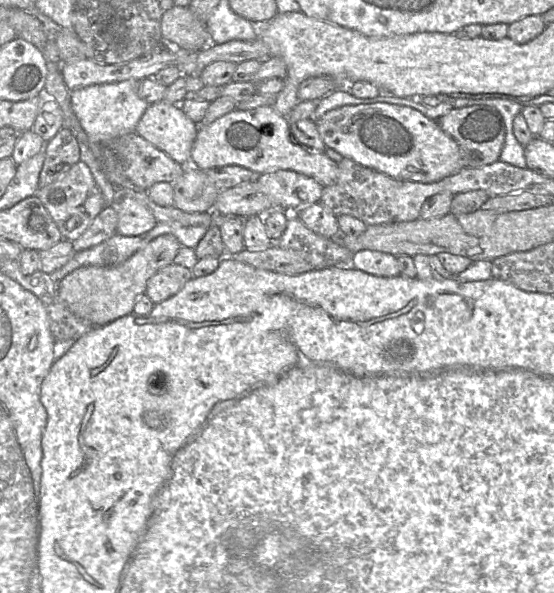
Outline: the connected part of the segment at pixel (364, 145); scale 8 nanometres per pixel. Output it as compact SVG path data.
M381 102L346 105L326 112L316 121L316 128L326 147L393 179L433 183L465 167L457 142L441 129L437 121L411 107Z

